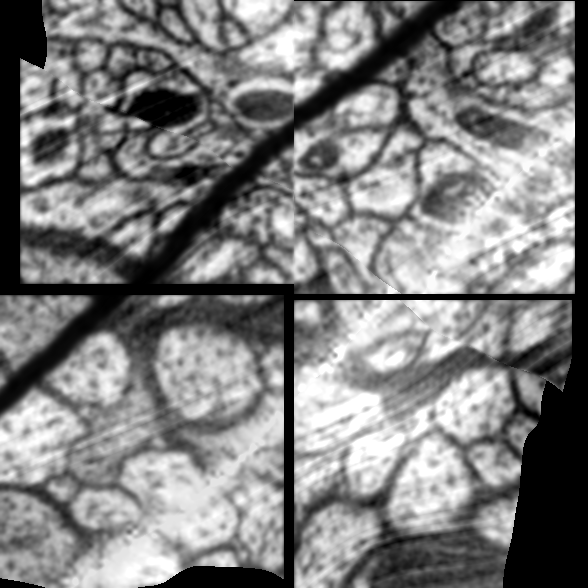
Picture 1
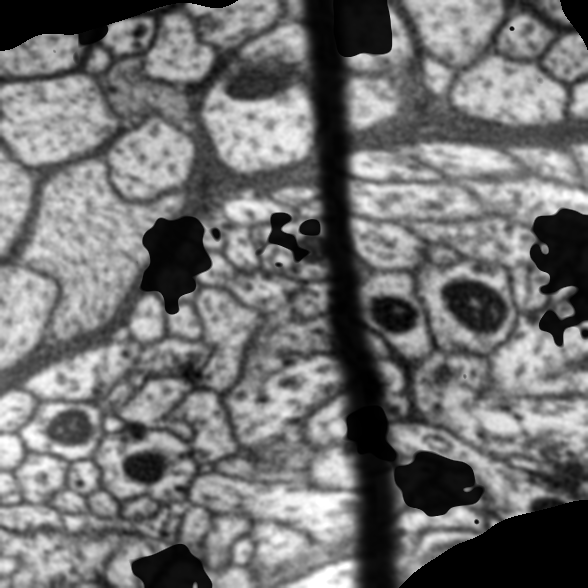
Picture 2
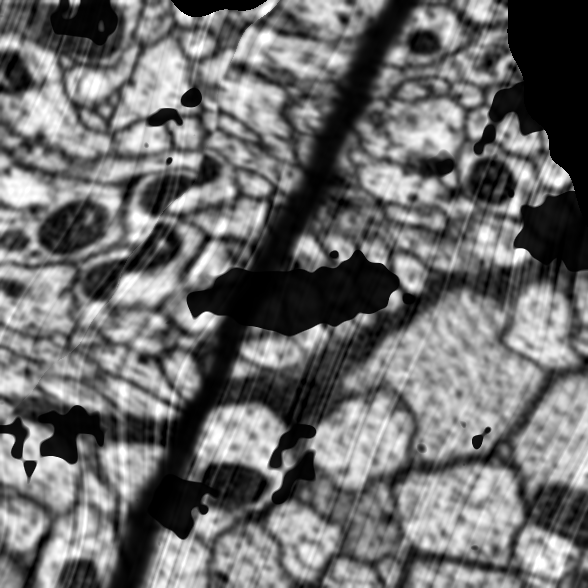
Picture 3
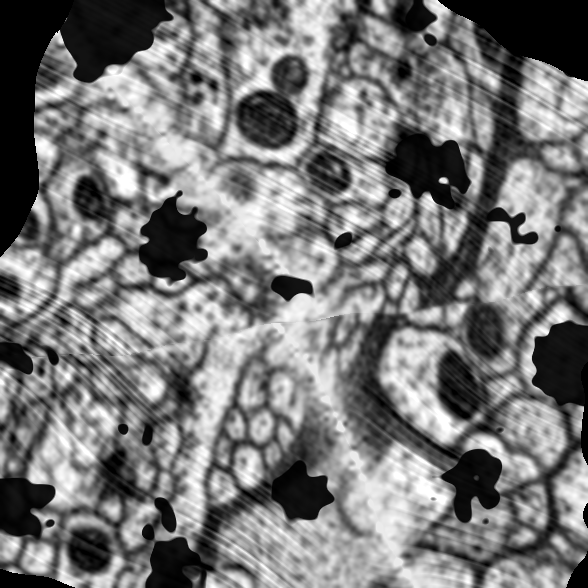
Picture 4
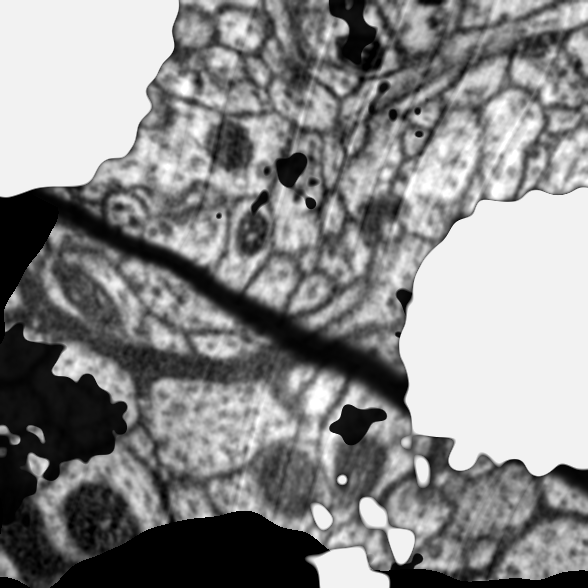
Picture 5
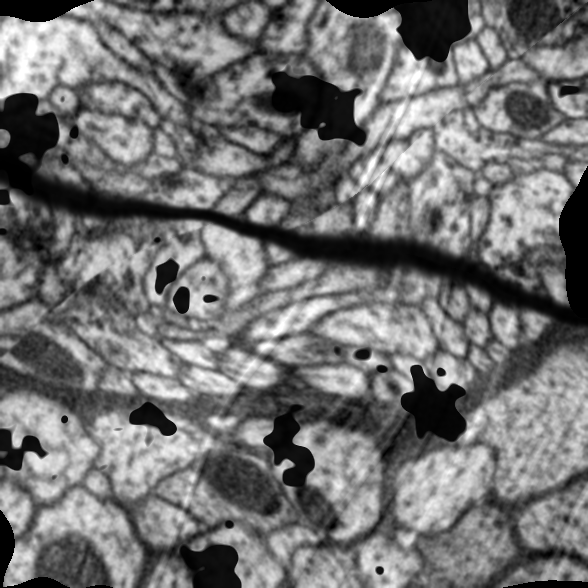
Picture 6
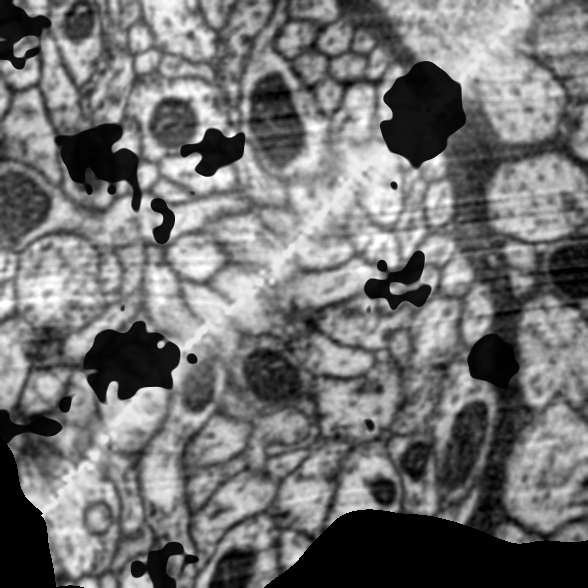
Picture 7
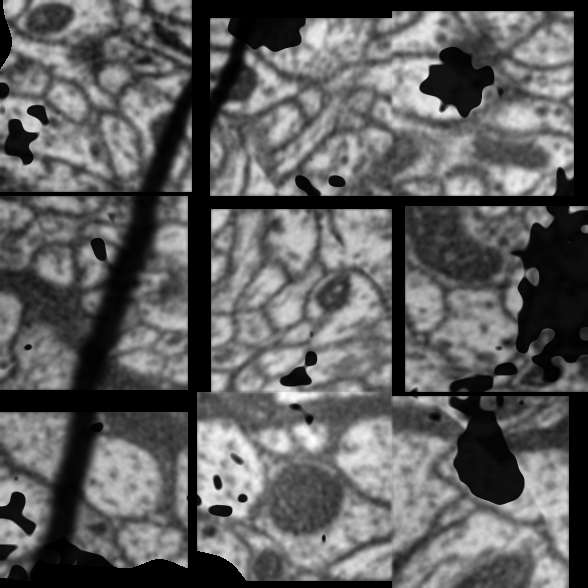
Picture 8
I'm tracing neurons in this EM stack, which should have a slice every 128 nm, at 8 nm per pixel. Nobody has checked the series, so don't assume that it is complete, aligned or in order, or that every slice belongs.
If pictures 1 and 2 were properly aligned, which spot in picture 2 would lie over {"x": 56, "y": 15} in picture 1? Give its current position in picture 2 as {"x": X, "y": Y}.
{"x": 56, "y": 546}

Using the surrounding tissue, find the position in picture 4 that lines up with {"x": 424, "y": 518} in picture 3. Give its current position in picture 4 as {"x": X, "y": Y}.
{"x": 443, "y": 567}

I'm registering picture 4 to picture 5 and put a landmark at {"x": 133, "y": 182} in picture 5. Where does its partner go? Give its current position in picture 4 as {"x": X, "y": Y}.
{"x": 330, "y": 58}

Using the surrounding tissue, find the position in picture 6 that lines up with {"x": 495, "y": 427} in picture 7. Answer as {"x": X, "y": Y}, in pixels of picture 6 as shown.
{"x": 77, "y": 397}

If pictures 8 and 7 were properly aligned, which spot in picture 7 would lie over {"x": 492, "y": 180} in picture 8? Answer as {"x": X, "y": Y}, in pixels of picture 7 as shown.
{"x": 224, "y": 447}

